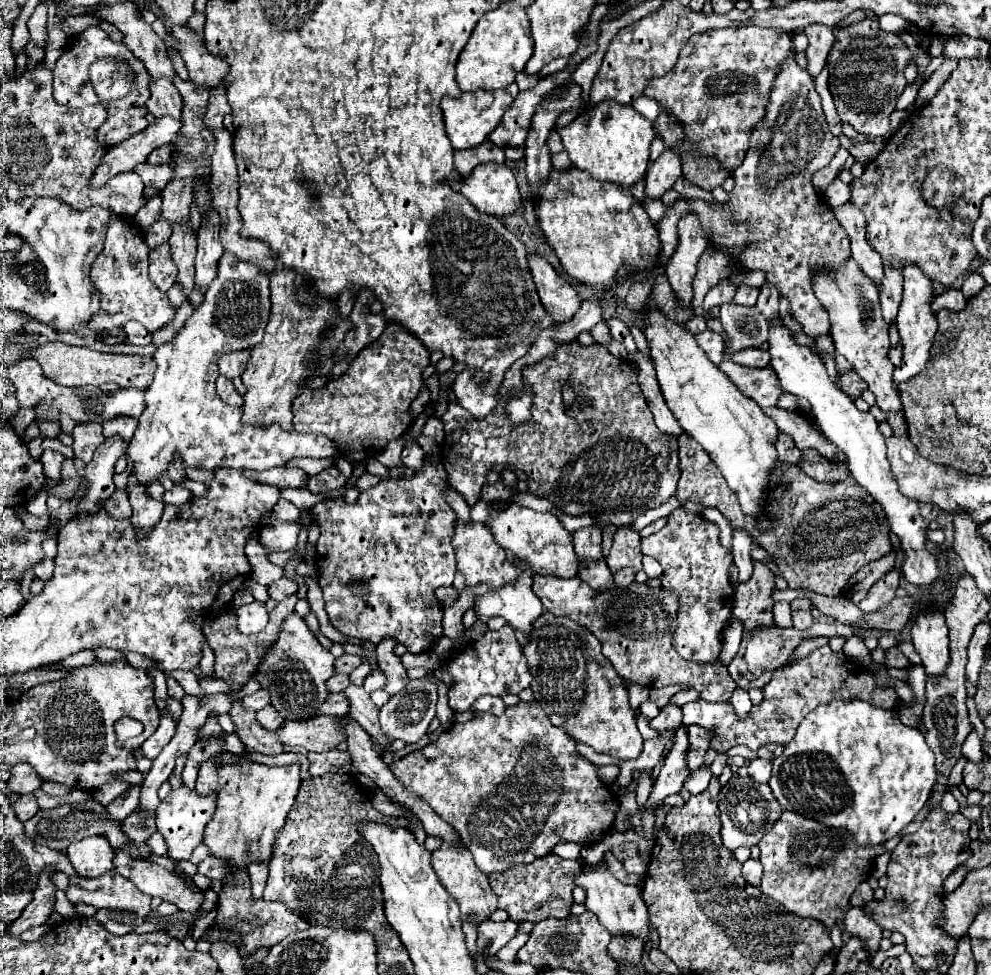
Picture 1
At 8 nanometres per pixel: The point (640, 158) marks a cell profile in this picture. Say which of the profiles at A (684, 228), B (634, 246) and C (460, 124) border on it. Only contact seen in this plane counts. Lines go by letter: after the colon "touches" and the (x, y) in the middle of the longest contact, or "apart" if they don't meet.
A: apart
B: touches (599, 179)
C: apart

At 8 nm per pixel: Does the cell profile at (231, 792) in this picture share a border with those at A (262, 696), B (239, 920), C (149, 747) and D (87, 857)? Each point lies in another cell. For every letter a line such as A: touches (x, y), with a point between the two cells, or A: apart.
A: apart
B: touches (239, 870)
C: apart
D: apart

